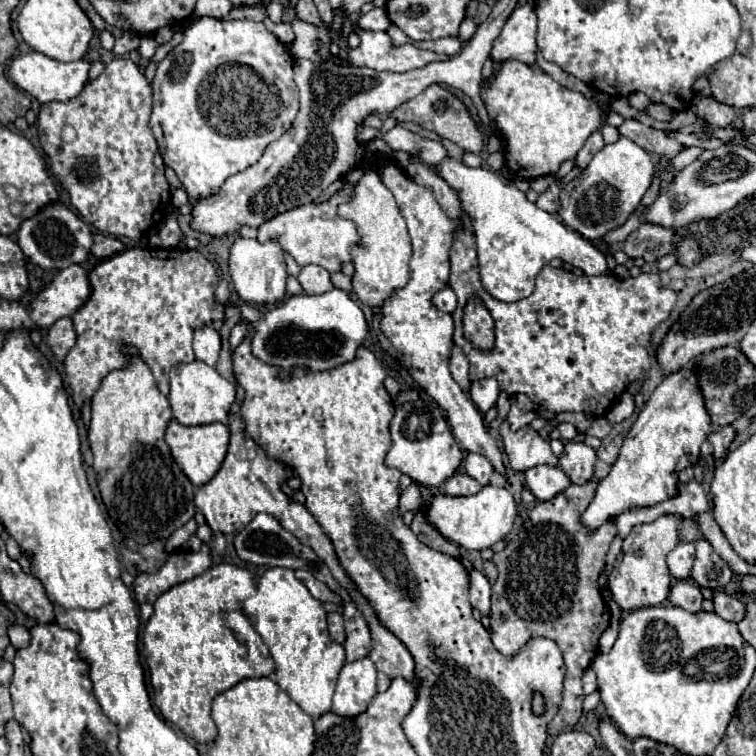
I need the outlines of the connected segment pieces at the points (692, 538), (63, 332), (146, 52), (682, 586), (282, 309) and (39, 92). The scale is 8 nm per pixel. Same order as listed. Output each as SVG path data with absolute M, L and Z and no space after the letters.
M684 520L680 524L680 540L682 542L696 542L698 538L702 538L702 534L698 530L698 524L692 522L692 520Z
M60 318L54 322L54 326L48 330L48 340L46 340L48 348L52 350L56 360L64 360L68 350L76 344L76 332L72 328L72 320L70 318Z
M147 36L141 38L140 46L138 48L139 53L145 59L150 59L156 52L157 44L153 36Z
M682 580L670 588L670 602L678 608L692 612L692 614L702 610L702 600L704 600L704 596L702 596L700 588L686 580Z
M334 288L324 294L290 296L284 302L278 302L272 310L266 308L258 322L240 320L228 338L230 352L238 348L246 334L252 334L252 354L258 360L278 368L280 380L292 380L294 370L300 366L310 372L324 372L352 362L356 358L356 350L368 334L368 324L360 306L344 290Z
M28 52L28 54L22 54L22 56L18 56L10 62L8 76L20 90L28 92L30 96L34 96L36 100L46 104L46 102L52 102L52 100L64 102L64 100L70 100L76 94L80 94L80 90L84 88L84 84L88 80L88 70L90 70L90 64L84 62L84 60L80 60L80 62L60 62L60 60L48 58L40 52Z

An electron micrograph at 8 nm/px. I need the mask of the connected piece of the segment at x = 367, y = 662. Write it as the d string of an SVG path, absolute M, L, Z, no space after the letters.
M370 658L348 662L340 670L332 712L344 718L360 716L376 696L376 666Z

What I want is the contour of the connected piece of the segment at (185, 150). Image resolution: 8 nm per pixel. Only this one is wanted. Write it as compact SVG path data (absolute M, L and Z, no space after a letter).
M196 18L184 30L184 40L158 64L152 82L154 106L150 126L164 162L178 174L190 200L214 194L226 178L256 164L266 146L292 126L298 114L298 86L292 66L294 58L264 22L246 18Z

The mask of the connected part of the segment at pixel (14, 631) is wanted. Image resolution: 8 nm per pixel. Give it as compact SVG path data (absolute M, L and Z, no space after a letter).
M10 626L8 636L10 636L10 642L16 650L26 648L30 644L30 632L24 626Z

